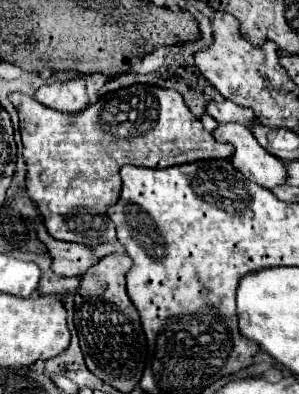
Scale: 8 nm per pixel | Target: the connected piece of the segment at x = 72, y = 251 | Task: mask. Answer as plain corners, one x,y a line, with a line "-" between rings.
40,216
36,220
36,236
40,242
46,244
48,252
52,256
52,270
58,276
82,276
98,260
88,246
54,240
46,232

